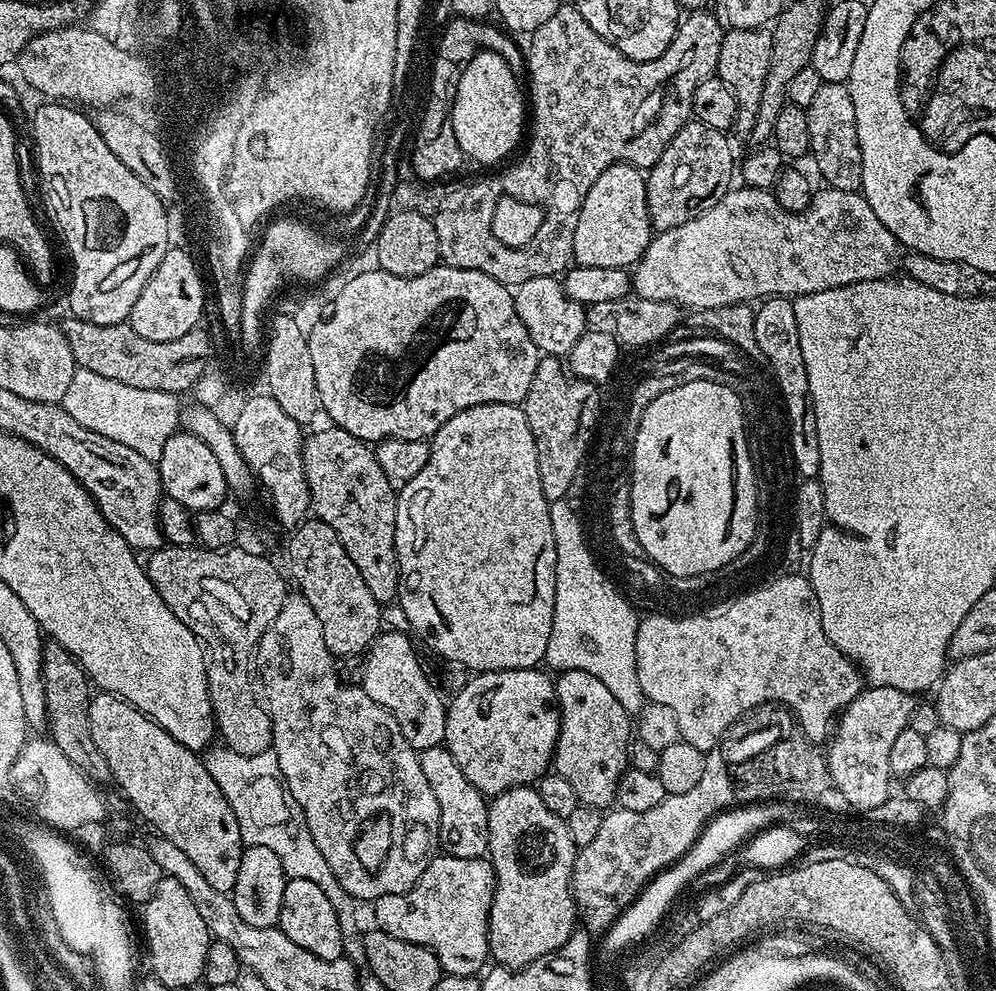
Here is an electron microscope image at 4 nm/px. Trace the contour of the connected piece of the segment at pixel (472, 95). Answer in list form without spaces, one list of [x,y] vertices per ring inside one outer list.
[[[500,50],[478,52],[462,70],[452,103],[452,125],[454,138],[458,138],[460,151],[467,159],[469,156],[480,164],[496,164],[521,147],[526,132],[526,96],[520,93],[516,80],[517,73],[510,70]]]

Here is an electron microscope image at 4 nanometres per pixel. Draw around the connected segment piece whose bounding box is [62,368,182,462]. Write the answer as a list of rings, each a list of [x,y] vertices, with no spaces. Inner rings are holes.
[[[77,368],[74,378],[70,378],[70,387],[62,401],[66,414],[74,418],[86,430],[102,434],[102,438],[114,438],[130,450],[138,450],[142,458],[158,462],[166,442],[180,428],[180,410],[182,400],[175,392],[162,390],[138,390],[138,386],[126,386],[126,382],[114,382],[114,378],[102,378],[94,370]]]

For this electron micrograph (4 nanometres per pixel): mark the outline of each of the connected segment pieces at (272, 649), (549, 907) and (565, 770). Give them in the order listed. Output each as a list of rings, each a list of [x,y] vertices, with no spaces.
[[[289,591],[288,596],[282,602],[282,610],[278,610],[278,618],[274,618],[274,622],[270,622],[268,629],[262,634],[262,638],[256,644],[256,651],[253,652],[250,661],[250,679],[254,685],[254,691],[264,706],[264,711],[272,720],[272,747],[271,751],[276,753],[278,758],[278,766],[280,772],[284,775],[284,785],[290,790],[290,794],[294,794],[294,802],[298,802],[298,806],[302,806],[304,817],[306,818],[306,826],[310,826],[310,834],[314,838],[318,850],[322,850],[322,858],[326,858],[326,863],[330,865],[330,870],[334,870],[334,878],[338,878],[338,882],[342,882],[342,886],[357,901],[374,902],[378,898],[382,898],[386,894],[402,894],[406,890],[410,890],[418,882],[418,878],[426,870],[428,861],[434,852],[434,845],[440,838],[440,823],[438,822],[438,798],[434,798],[434,790],[430,790],[430,782],[426,782],[426,774],[422,774],[422,766],[420,765],[420,757],[415,748],[410,746],[410,742],[406,742],[406,738],[402,738],[402,730],[398,730],[398,722],[394,722],[394,714],[390,714],[390,710],[386,710],[382,706],[378,706],[378,702],[374,702],[374,698],[370,698],[370,694],[366,694],[363,687],[356,684],[344,684],[336,676],[336,661],[332,655],[332,651],[326,646],[326,638],[322,638],[322,622],[318,622],[318,614],[314,614],[314,606],[310,606],[310,602],[306,602],[306,598],[301,596],[299,591]]]
[[[535,787],[511,788],[491,797],[486,856],[496,871],[496,889],[488,919],[488,950],[499,967],[513,970],[525,968],[527,964],[533,964],[538,958],[558,950],[577,931],[578,905],[572,895],[572,871],[577,851],[574,838],[570,838],[567,819],[554,814],[544,805]]]
[[[570,670],[559,673],[555,677],[556,702],[560,705],[560,733],[556,743],[556,755],[554,757],[555,775],[566,778],[578,794],[581,805],[607,809],[608,803],[616,800],[616,792],[620,788],[620,779],[628,771],[628,750],[634,740],[634,720],[626,710],[622,710],[622,702],[594,678],[594,674],[586,674],[586,670]]]

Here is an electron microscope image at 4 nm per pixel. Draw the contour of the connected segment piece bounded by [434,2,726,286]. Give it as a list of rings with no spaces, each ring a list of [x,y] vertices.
[[[568,2],[561,3],[556,12],[550,14],[550,18],[546,18],[546,22],[542,22],[542,26],[538,26],[530,33],[529,40],[532,41],[529,42],[528,48],[526,44],[526,77],[528,76],[529,82],[532,83],[532,96],[530,92],[530,135],[527,137],[526,147],[523,149],[524,157],[513,168],[508,168],[505,172],[498,173],[497,176],[471,181],[468,184],[467,195],[460,207],[455,207],[454,210],[444,208],[437,213],[434,219],[438,230],[441,261],[450,268],[478,270],[482,274],[490,274],[490,278],[509,286],[530,282],[530,278],[559,277],[573,263],[574,226],[578,226],[580,207],[582,202],[586,202],[586,194],[590,194],[590,186],[594,186],[594,182],[598,182],[598,174],[605,172],[610,165],[621,162],[633,164],[635,168],[641,170],[655,166],[662,150],[672,141],[674,134],[678,134],[678,130],[682,130],[682,126],[689,123],[692,116],[694,90],[706,77],[715,73],[718,66],[718,54],[722,54],[722,38],[725,31],[725,25],[720,25],[719,18],[712,13],[712,10],[692,10],[676,25],[676,33],[670,46],[666,46],[666,50],[658,58],[631,60],[610,42],[606,42],[606,38],[602,38],[602,34],[598,34],[591,28],[590,22],[586,22],[586,18],[582,18],[582,14],[578,14],[576,7]]]

